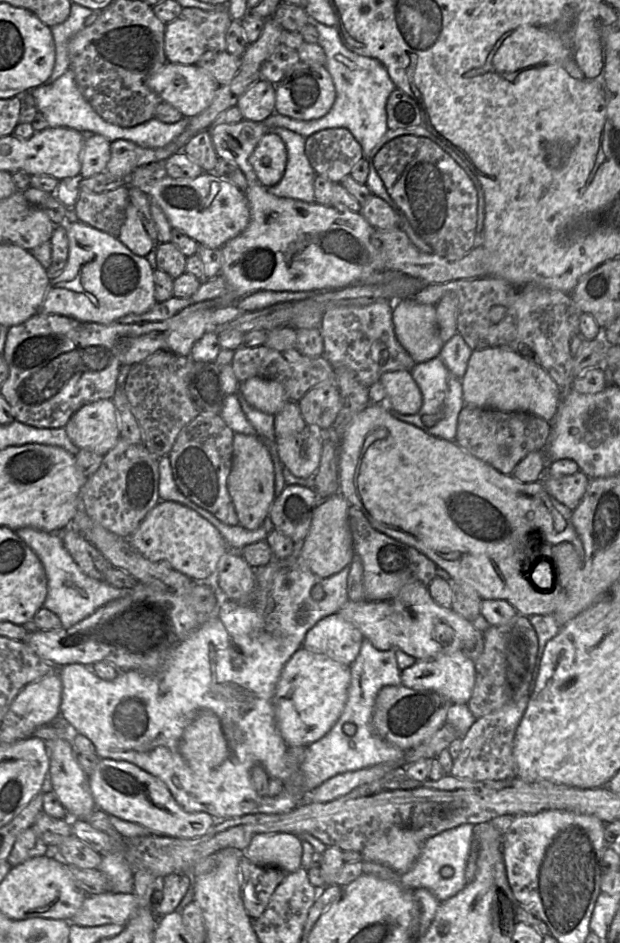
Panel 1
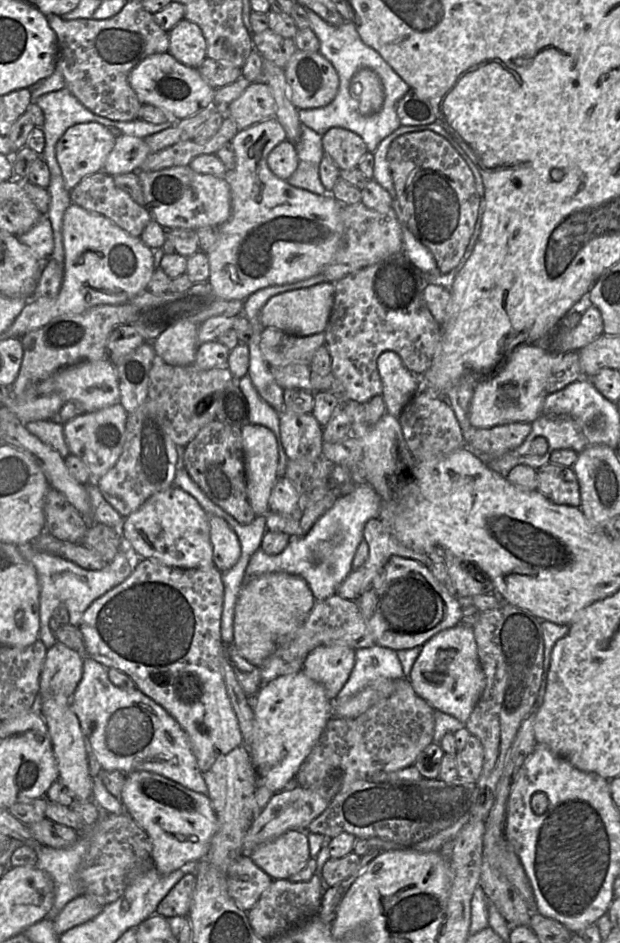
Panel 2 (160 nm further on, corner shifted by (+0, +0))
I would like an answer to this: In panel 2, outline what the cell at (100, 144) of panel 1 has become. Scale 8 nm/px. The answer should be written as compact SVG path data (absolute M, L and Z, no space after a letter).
M108 127L115 137L115 144L102 168L102 172L115 176L139 171L140 166L151 154L143 138L128 136L114 127Z

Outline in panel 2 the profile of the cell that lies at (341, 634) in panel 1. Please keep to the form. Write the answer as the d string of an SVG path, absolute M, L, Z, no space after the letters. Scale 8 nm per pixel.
M346 645L318 646L307 655L303 671L321 684L328 698L334 702L352 672L355 656L355 650Z

